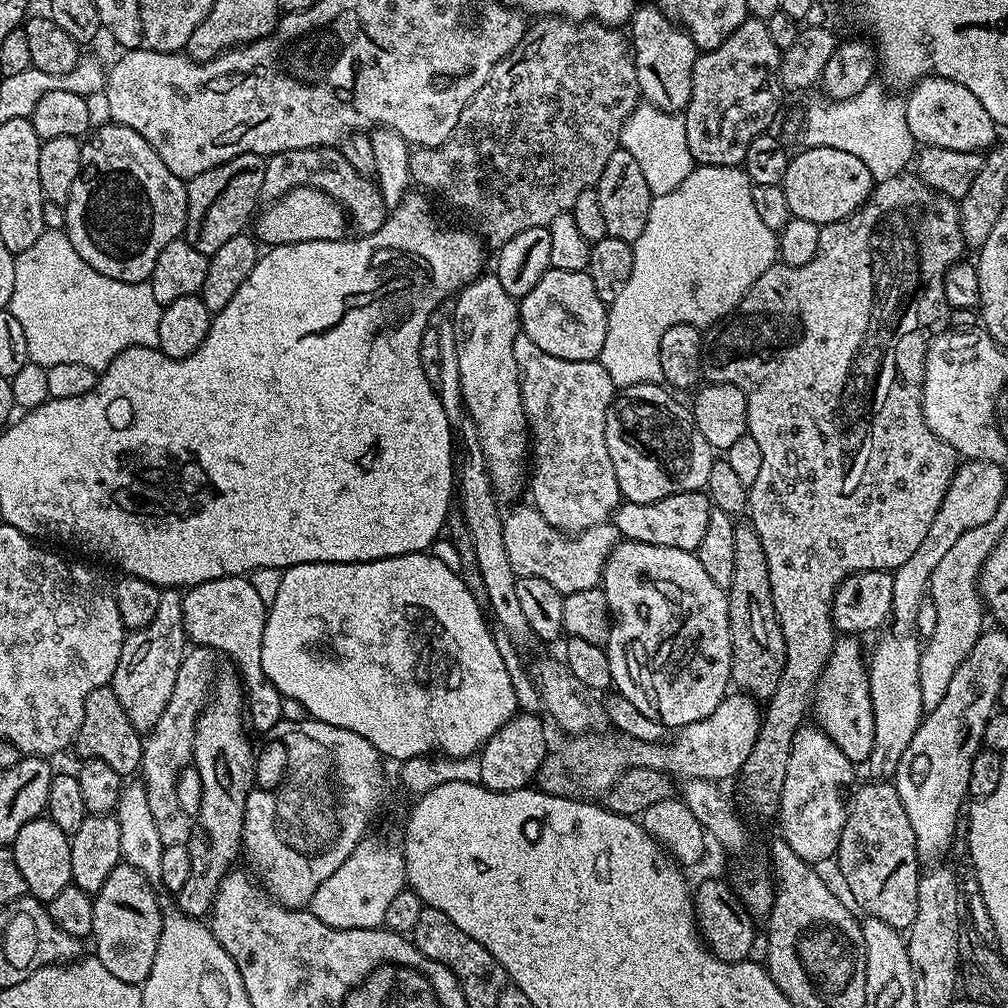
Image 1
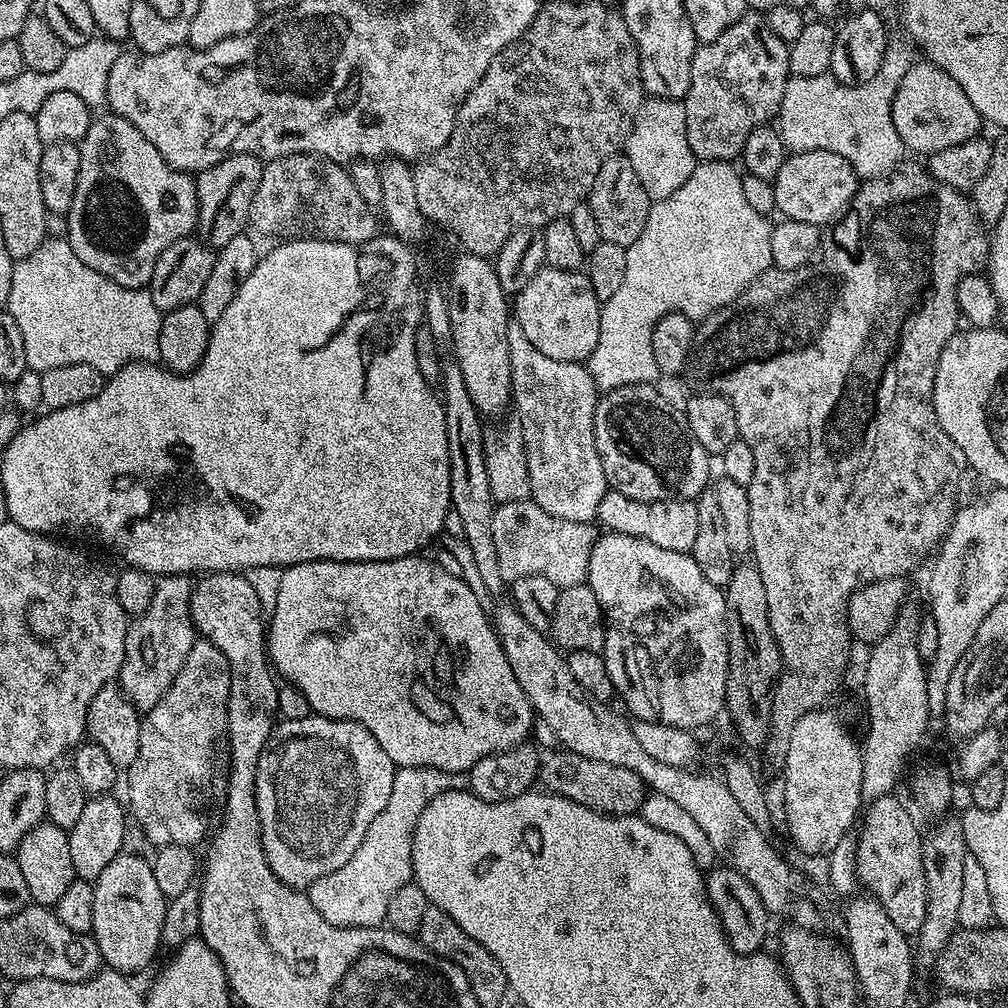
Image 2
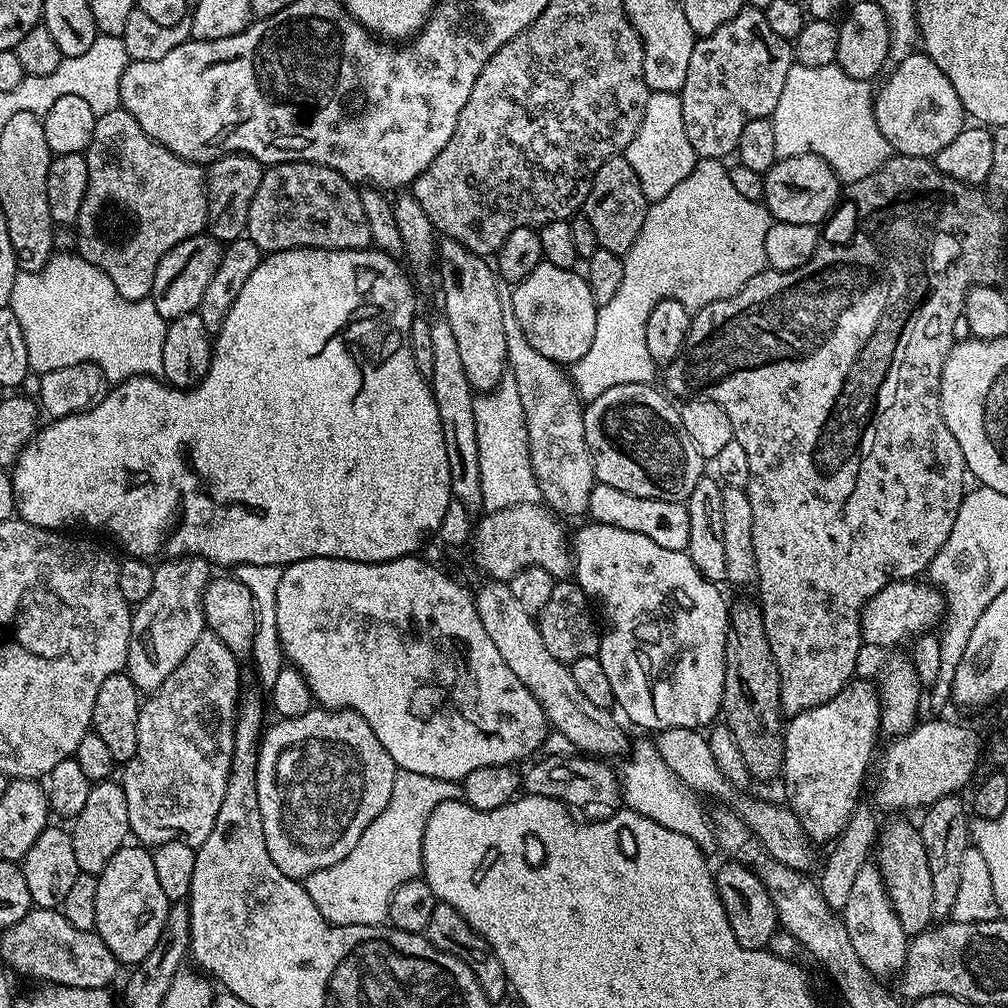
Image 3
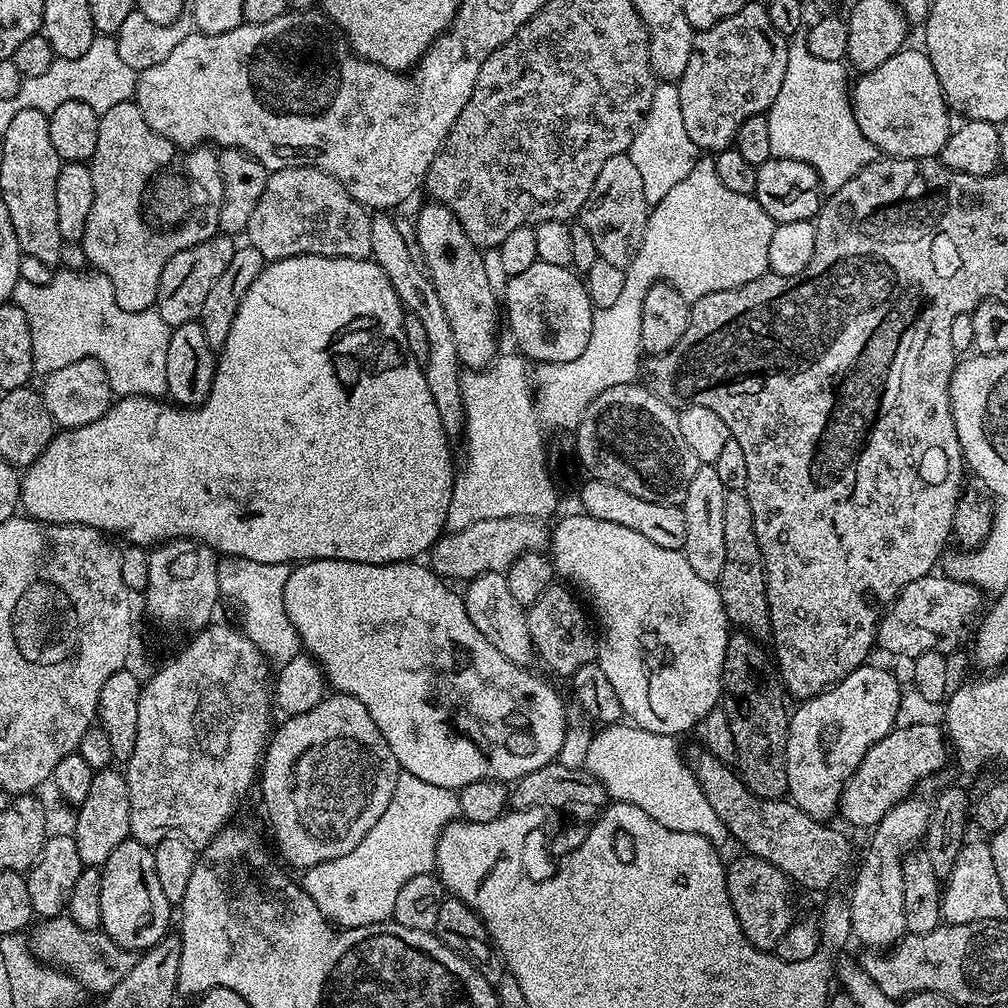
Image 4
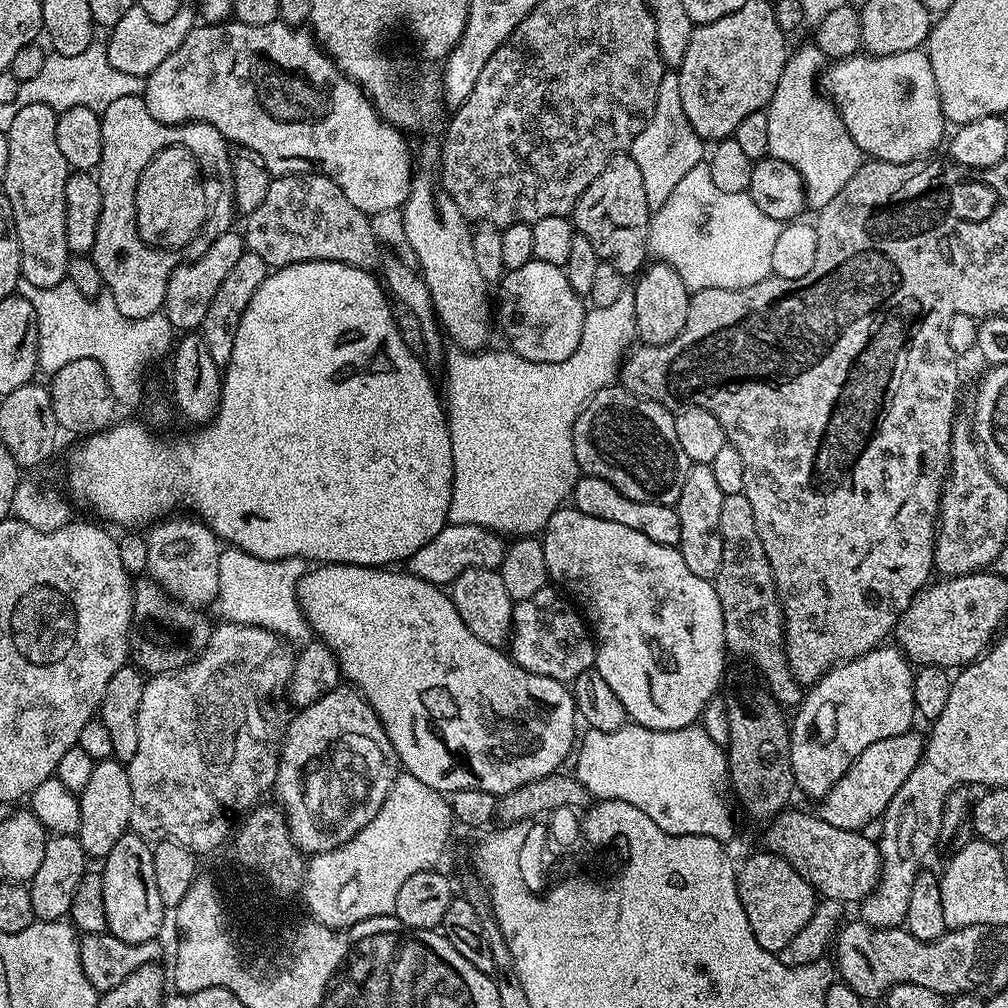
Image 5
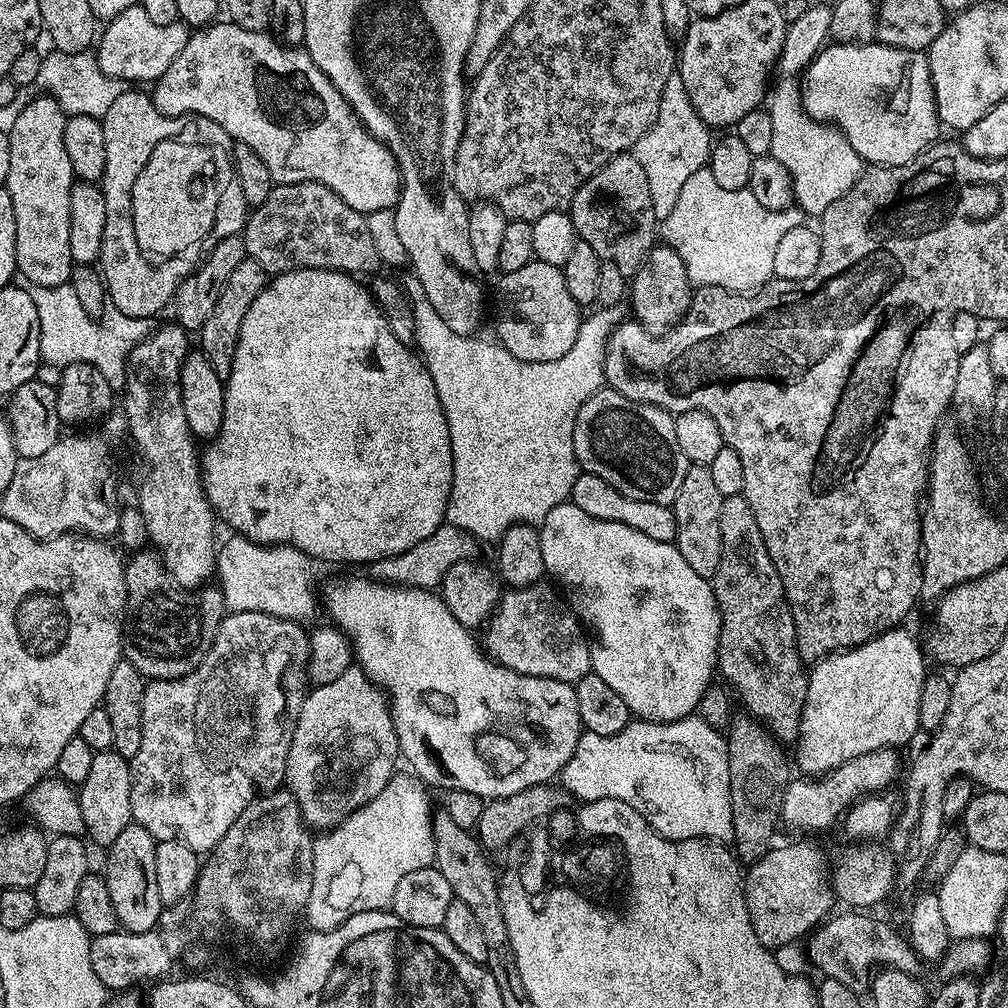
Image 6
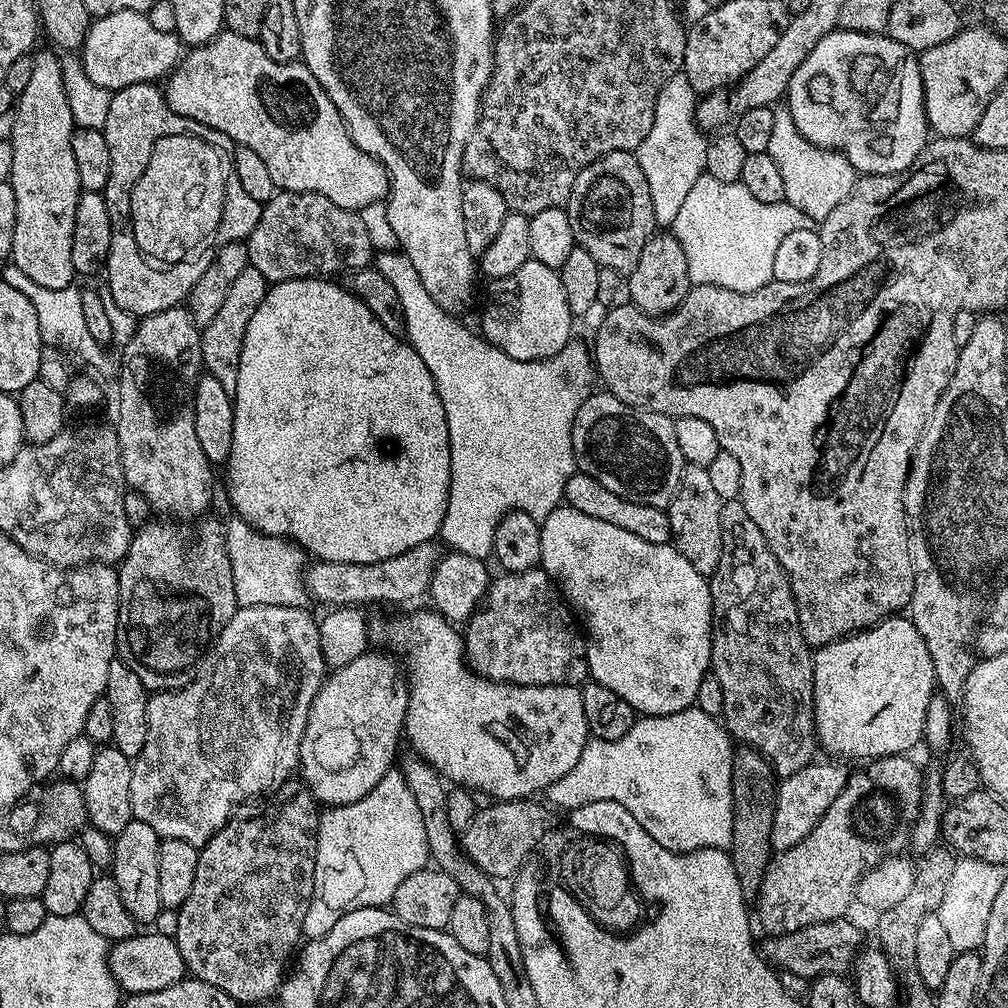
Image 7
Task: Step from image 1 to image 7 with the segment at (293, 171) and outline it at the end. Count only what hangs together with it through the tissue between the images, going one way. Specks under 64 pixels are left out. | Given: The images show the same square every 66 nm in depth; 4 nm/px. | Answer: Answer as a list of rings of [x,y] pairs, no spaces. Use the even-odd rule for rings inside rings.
[[[277,191],[272,199],[260,209],[258,226],[248,235],[248,263],[258,270],[269,285],[287,280],[297,280],[314,276],[317,278],[332,278],[335,272],[351,274],[357,268],[367,268],[373,263],[374,249],[370,242],[370,234],[366,234],[366,226],[362,226],[359,212],[351,212],[342,206],[334,206],[330,198],[313,192]]]

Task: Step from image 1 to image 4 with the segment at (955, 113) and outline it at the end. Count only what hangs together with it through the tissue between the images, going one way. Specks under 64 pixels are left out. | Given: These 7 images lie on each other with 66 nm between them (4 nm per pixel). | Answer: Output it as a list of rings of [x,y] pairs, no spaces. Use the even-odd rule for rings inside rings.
[[[905,46],[894,53],[882,66],[863,73],[856,85],[851,85],[850,99],[854,118],[866,134],[866,138],[885,157],[902,160],[923,160],[939,157],[942,146],[946,146],[948,133],[953,131],[954,124],[948,121],[950,109],[944,98],[944,91],[938,82],[938,74],[934,74],[934,66],[930,62],[927,51],[919,47]]]

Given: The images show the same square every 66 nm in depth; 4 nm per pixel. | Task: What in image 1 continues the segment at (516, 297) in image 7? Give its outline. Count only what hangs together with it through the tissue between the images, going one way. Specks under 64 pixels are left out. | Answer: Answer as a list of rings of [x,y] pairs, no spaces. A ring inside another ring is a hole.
[[[549,268],[542,278],[538,278],[538,286],[530,290],[530,294],[519,297],[520,327],[529,336],[530,342],[538,346],[538,350],[546,350],[557,362],[570,360],[594,360],[602,350],[602,342],[606,342],[606,322],[608,321],[608,305],[598,298],[598,290],[594,290],[594,282],[590,282],[587,271],[558,270]]]

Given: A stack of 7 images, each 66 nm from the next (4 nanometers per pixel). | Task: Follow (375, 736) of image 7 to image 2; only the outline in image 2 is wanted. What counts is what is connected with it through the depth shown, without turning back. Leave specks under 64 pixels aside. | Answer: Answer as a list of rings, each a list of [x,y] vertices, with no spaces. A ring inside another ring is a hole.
[[[315,714],[297,721],[281,719],[272,729],[267,754],[258,762],[256,775],[260,837],[270,870],[274,870],[286,886],[307,890],[318,878],[326,878],[326,874],[338,870],[338,866],[346,866],[362,838],[366,838],[370,822],[374,822],[386,802],[390,802],[396,770],[390,754],[378,746],[378,738],[357,720],[335,720]],[[272,756],[280,756],[280,761],[276,764]]]

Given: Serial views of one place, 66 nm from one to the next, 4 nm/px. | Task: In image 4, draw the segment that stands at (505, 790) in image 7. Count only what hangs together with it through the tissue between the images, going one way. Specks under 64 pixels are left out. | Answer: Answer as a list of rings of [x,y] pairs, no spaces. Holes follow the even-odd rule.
[[[306,560],[297,563],[291,569],[289,577],[286,579],[285,586],[285,610],[292,623],[293,630],[297,632],[303,651],[311,656],[313,660],[323,669],[324,679],[329,685],[332,684],[337,693],[353,696],[358,698],[358,702],[362,702],[362,706],[366,706],[366,710],[370,710],[370,718],[374,718],[374,726],[378,726],[378,730],[382,734],[382,738],[386,738],[386,742],[390,746],[390,750],[394,750],[394,758],[398,758],[401,769],[403,771],[414,774],[414,778],[422,778],[422,782],[434,782],[434,786],[442,786],[443,788],[451,788],[458,790],[462,786],[466,786],[470,782],[478,782],[479,780],[503,780],[505,782],[515,782],[522,779],[526,774],[530,774],[534,770],[542,770],[542,766],[553,763],[557,759],[556,756],[564,748],[564,739],[568,736],[568,712],[564,709],[564,700],[547,684],[544,680],[539,680],[534,673],[528,672],[527,667],[515,664],[506,659],[502,654],[498,654],[498,650],[494,650],[494,646],[490,646],[490,642],[486,642],[486,638],[482,638],[482,633],[476,629],[474,622],[470,622],[470,618],[466,614],[466,606],[464,605],[464,597],[459,591],[455,592],[455,587],[449,586],[441,577],[432,571],[431,567],[420,565],[420,562],[401,562],[399,564],[359,564],[358,562],[346,562],[345,560]]]

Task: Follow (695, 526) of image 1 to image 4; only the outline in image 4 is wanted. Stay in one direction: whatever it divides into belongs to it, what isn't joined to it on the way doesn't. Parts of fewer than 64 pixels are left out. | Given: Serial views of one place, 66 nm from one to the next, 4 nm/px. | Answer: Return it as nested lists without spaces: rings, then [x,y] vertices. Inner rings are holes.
[[[585,479],[580,488],[579,511],[590,518],[602,518],[602,522],[615,522],[618,526],[627,526],[629,530],[638,530],[650,538],[657,546],[666,546],[666,550],[675,552],[683,549],[686,542],[686,518],[684,509],[678,504],[663,504],[662,502],[646,502],[642,498],[634,498],[627,490],[622,490],[610,482]]]

